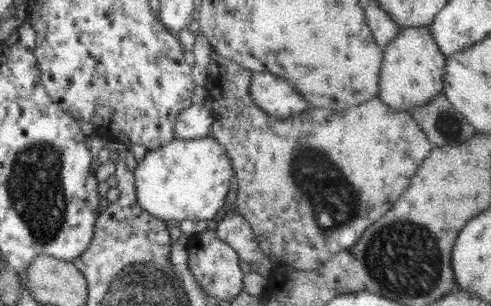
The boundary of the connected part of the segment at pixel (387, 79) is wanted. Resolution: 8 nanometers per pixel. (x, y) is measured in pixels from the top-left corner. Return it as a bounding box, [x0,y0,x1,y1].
[377,26,445,112]

